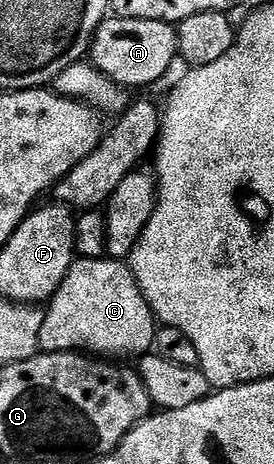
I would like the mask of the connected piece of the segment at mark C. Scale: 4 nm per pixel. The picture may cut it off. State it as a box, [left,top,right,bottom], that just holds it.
[41,259,159,362]

